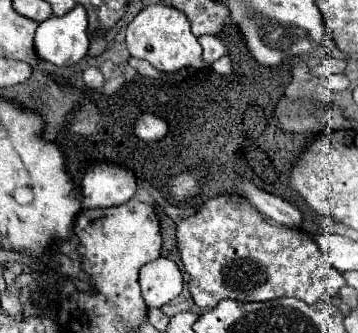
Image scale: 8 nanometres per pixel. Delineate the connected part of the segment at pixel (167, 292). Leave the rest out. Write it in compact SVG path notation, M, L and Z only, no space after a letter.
M159 256L141 268L139 284L145 304L149 308L161 308L183 290L183 274L175 262Z

